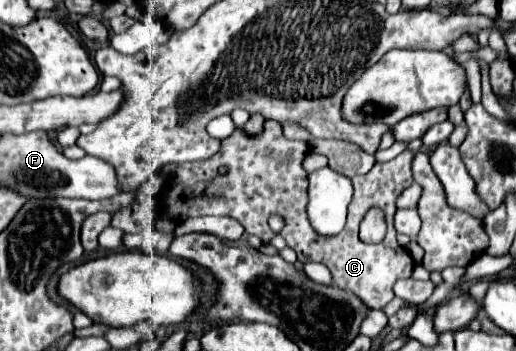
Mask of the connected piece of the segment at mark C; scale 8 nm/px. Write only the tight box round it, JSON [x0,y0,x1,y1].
[159,120,413,310]

